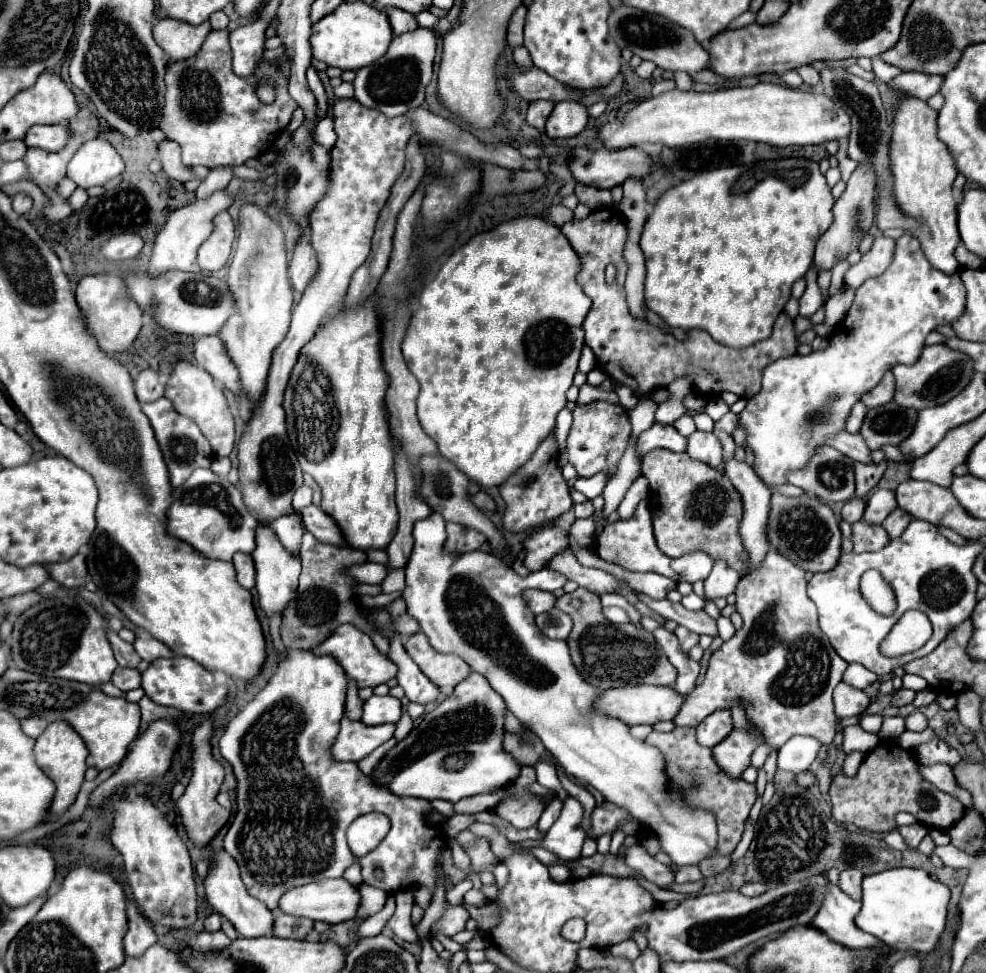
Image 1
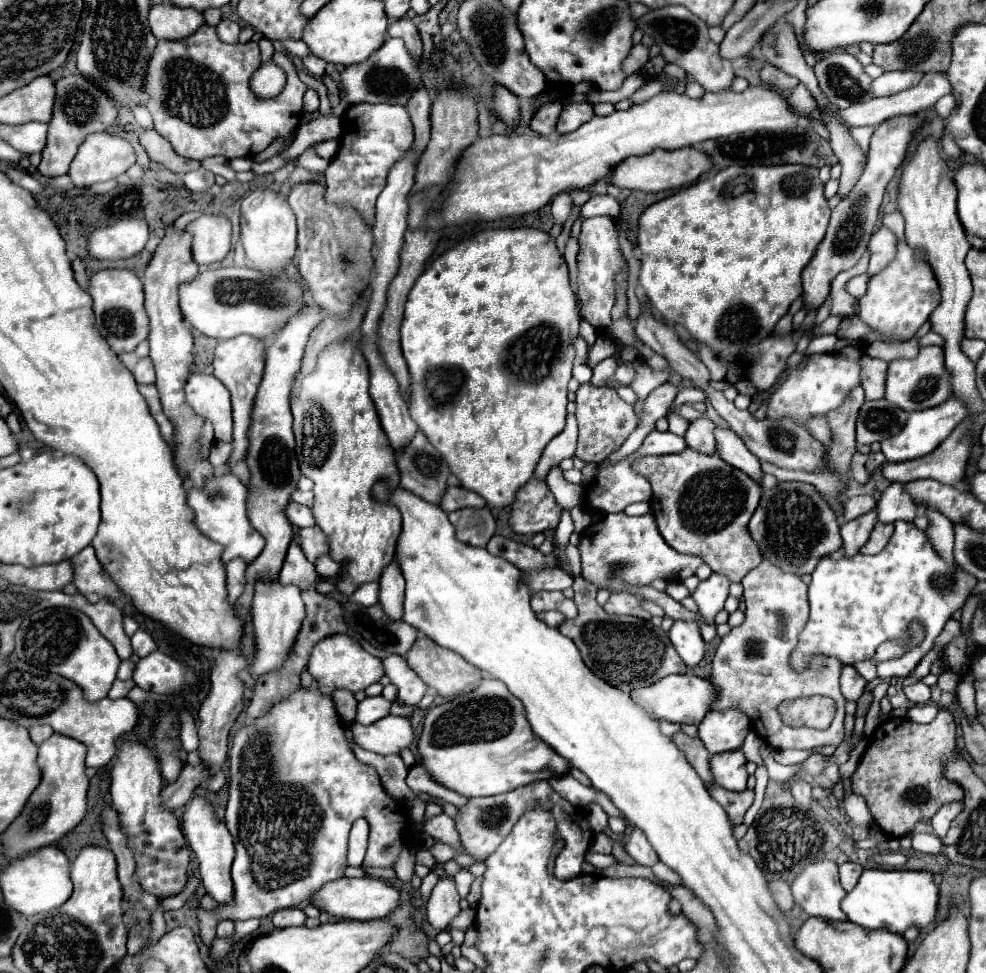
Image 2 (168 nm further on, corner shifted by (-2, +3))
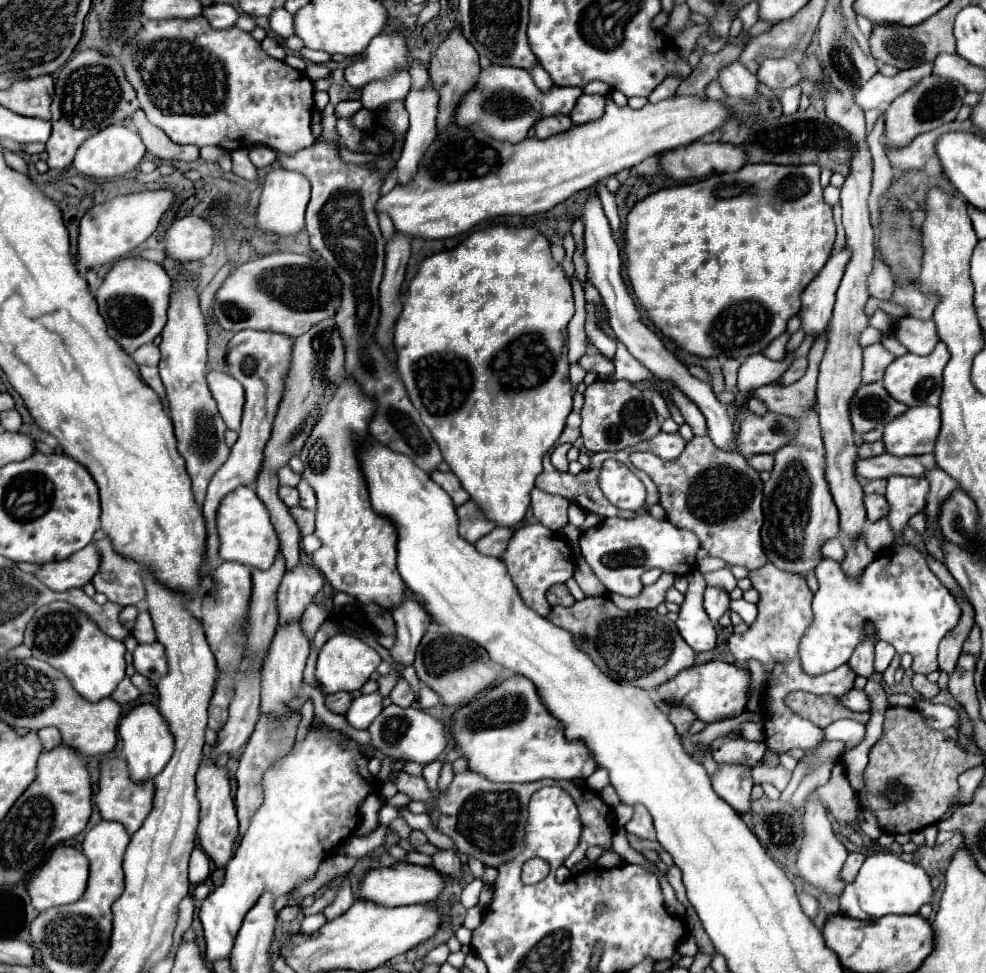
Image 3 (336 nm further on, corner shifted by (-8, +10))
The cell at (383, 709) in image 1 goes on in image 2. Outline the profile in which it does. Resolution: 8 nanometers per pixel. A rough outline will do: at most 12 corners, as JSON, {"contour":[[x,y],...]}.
{"contour":[[383,696],[365,698],[357,706],[359,724],[389,716],[391,702]]}

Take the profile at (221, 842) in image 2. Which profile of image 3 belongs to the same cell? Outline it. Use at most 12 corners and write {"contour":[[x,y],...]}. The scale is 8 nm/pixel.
{"contour":[[227,767],[197,771],[199,845],[215,867],[239,829]]}

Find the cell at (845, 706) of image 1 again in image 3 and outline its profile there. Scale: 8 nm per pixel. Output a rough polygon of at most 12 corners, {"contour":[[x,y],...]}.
{"contour":[[865,623],[865,637],[849,665],[855,675],[873,675],[875,627]]}

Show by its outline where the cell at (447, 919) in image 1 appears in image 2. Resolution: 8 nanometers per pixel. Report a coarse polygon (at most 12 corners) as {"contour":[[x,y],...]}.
{"contour":[[441,878],[427,902],[427,920],[447,930],[461,912],[455,882]]}

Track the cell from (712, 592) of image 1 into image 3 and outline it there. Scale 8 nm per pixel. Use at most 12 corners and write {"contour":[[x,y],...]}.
{"contour":[[705,589],[703,607],[713,623],[729,609],[729,593]]}

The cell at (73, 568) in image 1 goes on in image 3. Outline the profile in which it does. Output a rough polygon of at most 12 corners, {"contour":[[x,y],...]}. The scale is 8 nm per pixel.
{"contour":[[109,539],[95,589],[127,607],[145,599],[141,565],[115,553]]}

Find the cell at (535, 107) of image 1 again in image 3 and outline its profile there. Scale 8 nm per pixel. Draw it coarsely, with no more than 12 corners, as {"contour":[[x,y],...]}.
{"contour":[[567,115],[545,117],[535,125],[539,139],[573,127]]}

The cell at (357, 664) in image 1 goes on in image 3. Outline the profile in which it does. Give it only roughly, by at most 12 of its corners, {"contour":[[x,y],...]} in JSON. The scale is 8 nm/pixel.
{"contour":[[351,635],[319,651],[315,679],[323,693],[357,691],[381,657]]}

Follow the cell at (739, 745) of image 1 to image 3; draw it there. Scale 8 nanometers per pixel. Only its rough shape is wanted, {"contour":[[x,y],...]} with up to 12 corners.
{"contour":[[719,765],[715,793],[739,815],[751,811],[751,769]]}

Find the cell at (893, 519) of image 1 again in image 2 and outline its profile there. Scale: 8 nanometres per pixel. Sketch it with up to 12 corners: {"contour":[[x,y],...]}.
{"contour":[[891,484],[879,504],[879,522],[911,522],[917,514],[903,484]]}

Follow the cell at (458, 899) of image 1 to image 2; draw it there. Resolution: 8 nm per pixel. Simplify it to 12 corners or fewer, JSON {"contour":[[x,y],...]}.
{"contour":[[462,869],[454,876],[460,897],[470,892],[474,875]]}

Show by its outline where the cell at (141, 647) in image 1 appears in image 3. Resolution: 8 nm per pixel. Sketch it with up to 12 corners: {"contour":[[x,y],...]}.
{"contour":[[147,611],[137,615],[131,635],[139,643],[155,641],[153,621]]}

